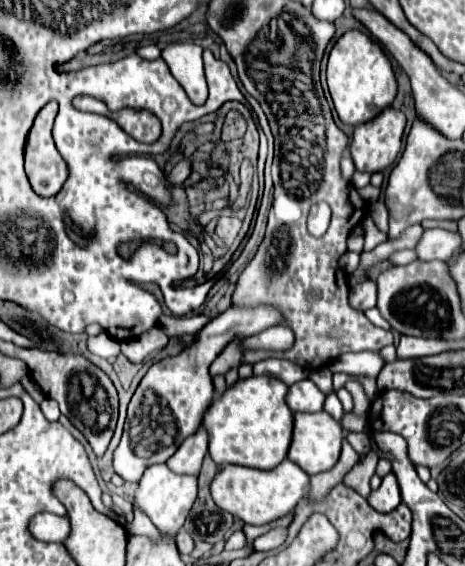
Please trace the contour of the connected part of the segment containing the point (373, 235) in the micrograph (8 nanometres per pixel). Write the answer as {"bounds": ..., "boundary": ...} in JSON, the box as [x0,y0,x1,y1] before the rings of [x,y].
{"bounds":[362,215,386,251],"boundary":[[[370,215],[364,217],[362,225],[364,225],[364,229],[366,229],[366,233],[364,233],[364,237],[366,237],[366,241],[364,241],[364,251],[370,251],[370,249],[374,249],[376,245],[380,245],[380,243],[386,241],[386,235],[376,229],[376,225],[374,225],[372,219],[370,219]]]}

